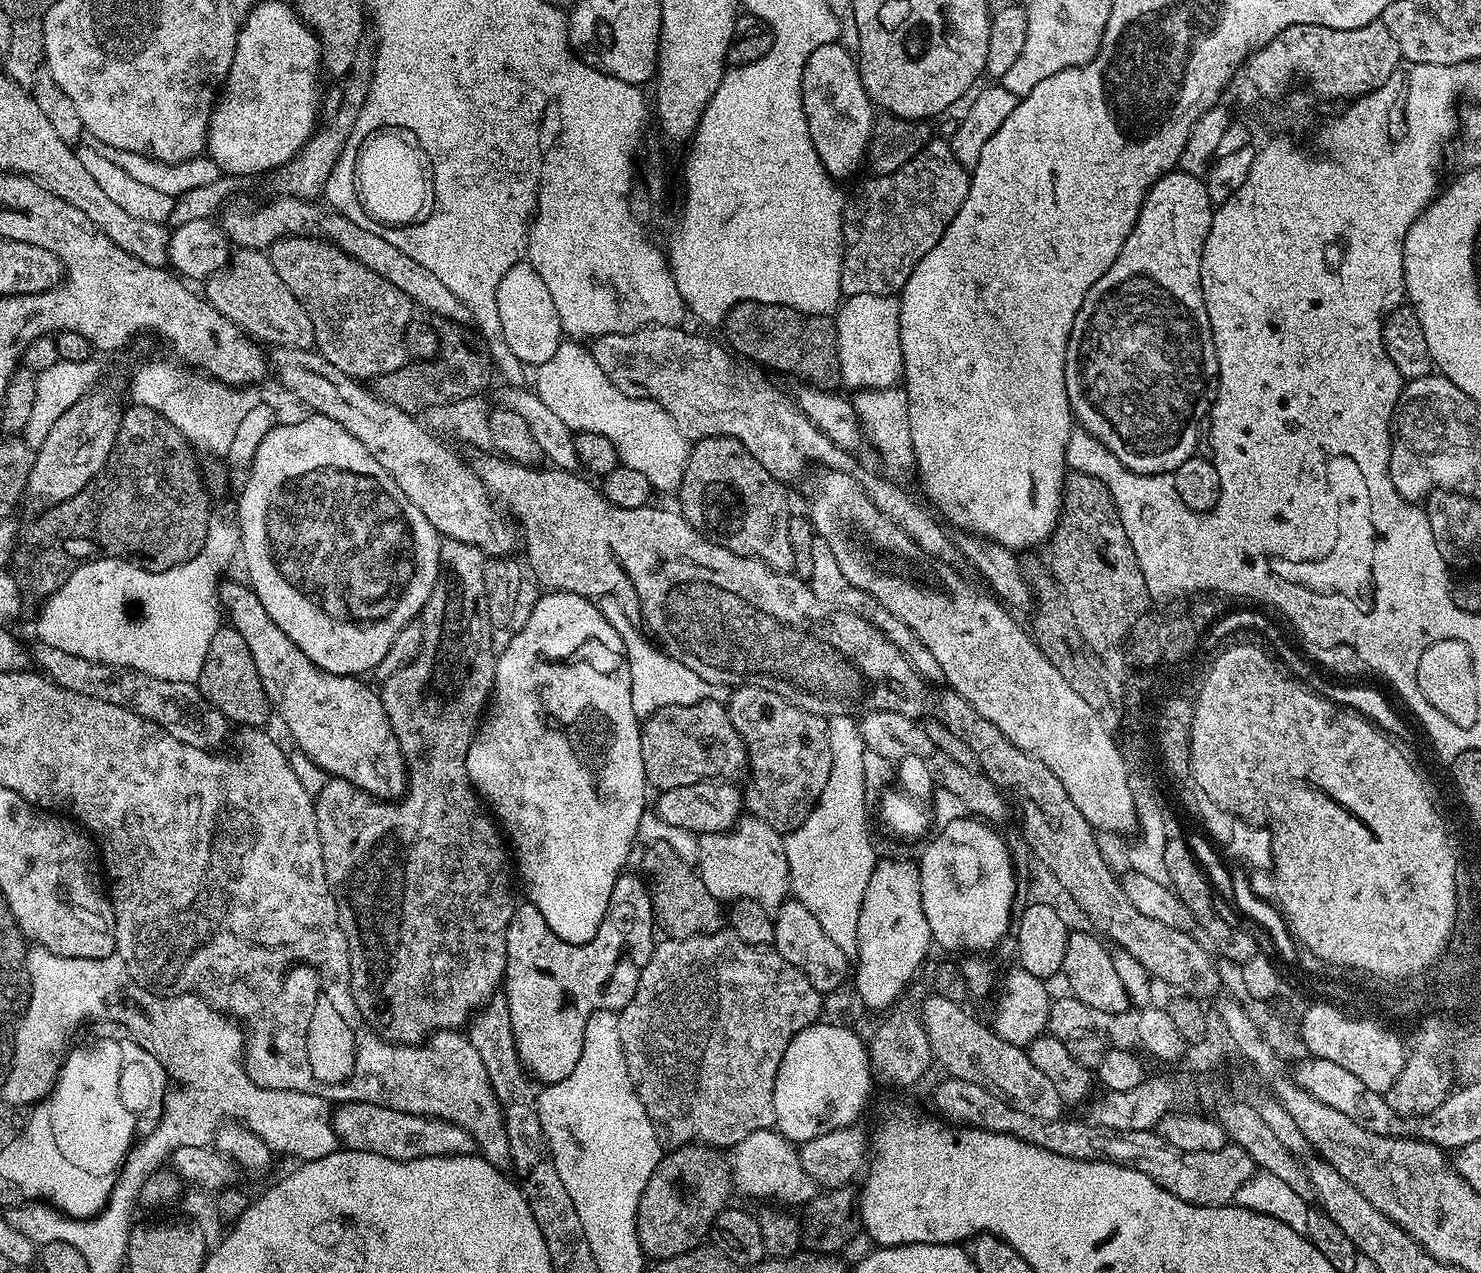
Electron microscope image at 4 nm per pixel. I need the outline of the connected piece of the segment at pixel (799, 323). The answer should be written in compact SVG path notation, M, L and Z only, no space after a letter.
M743 300L728 311L722 321L723 328L725 336L728 337L727 347L741 357L744 355L745 361L756 366L769 364L780 372L797 376L804 380L800 382L820 388L823 392L841 387L838 338L831 315L806 314L790 306Z

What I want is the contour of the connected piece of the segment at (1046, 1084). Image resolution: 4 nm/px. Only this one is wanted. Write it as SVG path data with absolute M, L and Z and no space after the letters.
M929 994L924 1004L922 1000L918 1011L926 1038L930 1038L933 1061L941 1064L951 1079L974 1082L974 1086L990 1090L990 1094L1002 1098L1014 1110L1022 1110L1022 1114L1034 1114L1034 1118L1043 1120L1061 1119L1066 1111L1064 1099L1054 1090L1050 1078L1030 1062L1027 1051L1021 1045L1006 1042L966 1009L964 1004L955 1004L935 994Z

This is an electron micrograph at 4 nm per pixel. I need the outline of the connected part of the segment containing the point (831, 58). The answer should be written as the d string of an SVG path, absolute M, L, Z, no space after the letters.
M839 42L818 46L802 70L800 85L802 110L808 119L814 150L818 150L818 158L829 176L844 182L865 163L874 123L874 105L860 77L857 57Z

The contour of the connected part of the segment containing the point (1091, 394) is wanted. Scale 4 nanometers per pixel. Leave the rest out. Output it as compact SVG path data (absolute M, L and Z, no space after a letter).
M1173 170L1162 178L1158 178L1158 182L1149 190L1146 198L1142 202L1142 210L1138 214L1134 230L1130 234L1130 238L1126 238L1122 250L1118 250L1118 258L1114 258L1114 266L1110 266L1110 270L1106 270L1106 274L1102 274L1102 278L1098 278L1098 282L1094 282L1094 286L1090 286L1090 290L1086 294L1086 298L1082 302L1082 306L1078 310L1078 314L1072 323L1072 332L1068 335L1068 349L1066 350L1066 366L1064 367L1064 373L1066 374L1066 394L1070 398L1073 417L1078 421L1079 427L1083 429L1083 431L1090 433L1098 442L1102 442L1102 446L1106 446L1106 450L1110 450L1110 454L1114 454L1114 458L1118 458L1118 462L1122 462L1122 466L1126 466L1128 471L1137 472L1140 475L1173 473L1178 466L1182 466L1182 462L1186 462L1186 458L1190 458L1197 451L1196 435L1200 432L1200 419L1202 419L1203 416L1205 419L1210 412L1210 389L1213 387L1214 381L1219 377L1220 371L1218 370L1218 358L1216 357L1216 347L1214 346L1214 334L1210 326L1210 314L1206 314L1206 302L1202 298L1200 267L1202 266L1202 246L1210 234L1210 222L1212 221L1213 211L1214 205L1211 202L1210 194L1207 193L1205 181L1201 179L1201 177L1192 176L1189 172Z

